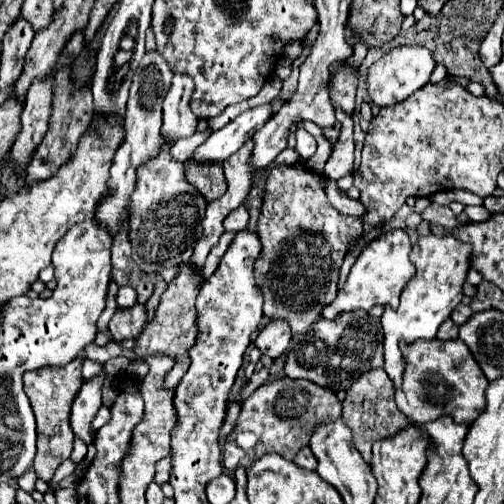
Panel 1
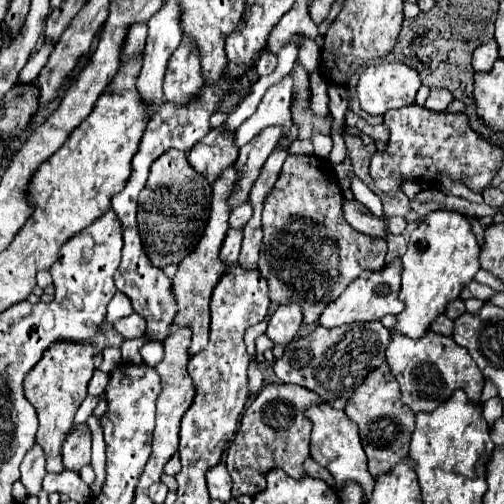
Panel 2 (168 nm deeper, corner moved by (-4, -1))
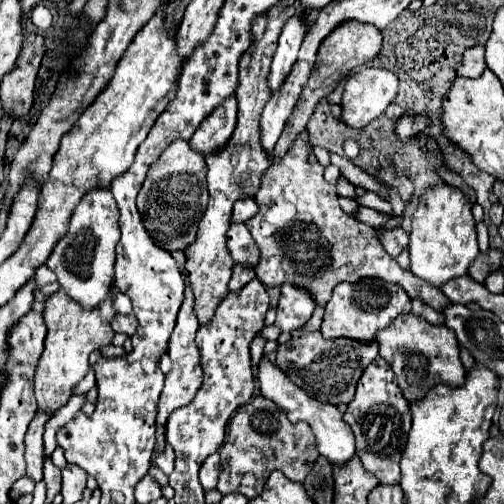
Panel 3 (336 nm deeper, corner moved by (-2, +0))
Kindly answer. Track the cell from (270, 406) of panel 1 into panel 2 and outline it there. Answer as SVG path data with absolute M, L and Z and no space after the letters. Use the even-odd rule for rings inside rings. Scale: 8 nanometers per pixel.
M268 384L260 390L256 400L242 414L242 426L226 452L226 468L234 480L234 496L254 496L256 492L264 490L264 476L272 468L282 468L292 478L300 478L304 474L302 462L310 454L308 446L312 430L312 422L304 416L304 412L306 406L318 402L324 402L318 394L294 384Z

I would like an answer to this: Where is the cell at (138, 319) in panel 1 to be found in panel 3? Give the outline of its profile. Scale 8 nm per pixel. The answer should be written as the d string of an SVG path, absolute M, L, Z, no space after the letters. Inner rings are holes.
M118 313L118 315L112 319L112 329L114 329L116 333L124 333L124 335L132 337L134 331L136 331L136 327L138 327L138 321L136 321L134 313L130 313L130 315L120 315L120 313Z

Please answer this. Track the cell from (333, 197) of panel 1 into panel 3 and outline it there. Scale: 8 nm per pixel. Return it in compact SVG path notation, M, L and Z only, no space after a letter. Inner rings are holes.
M396 227L392 231L382 233L380 235L380 241L382 241L382 245L384 245L384 249L386 249L386 253L390 257L398 257L402 253L402 249L408 247L410 237L408 237L408 233L402 227Z

